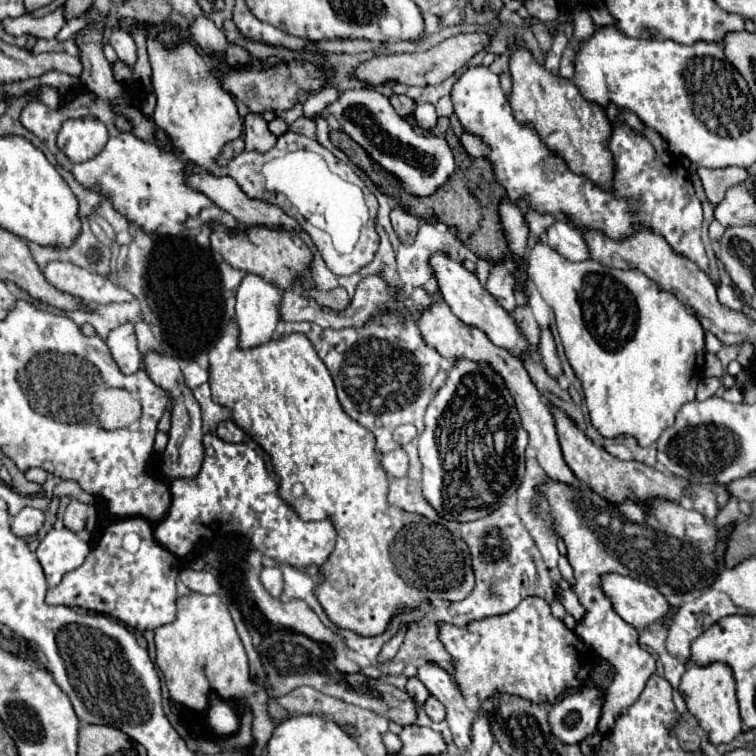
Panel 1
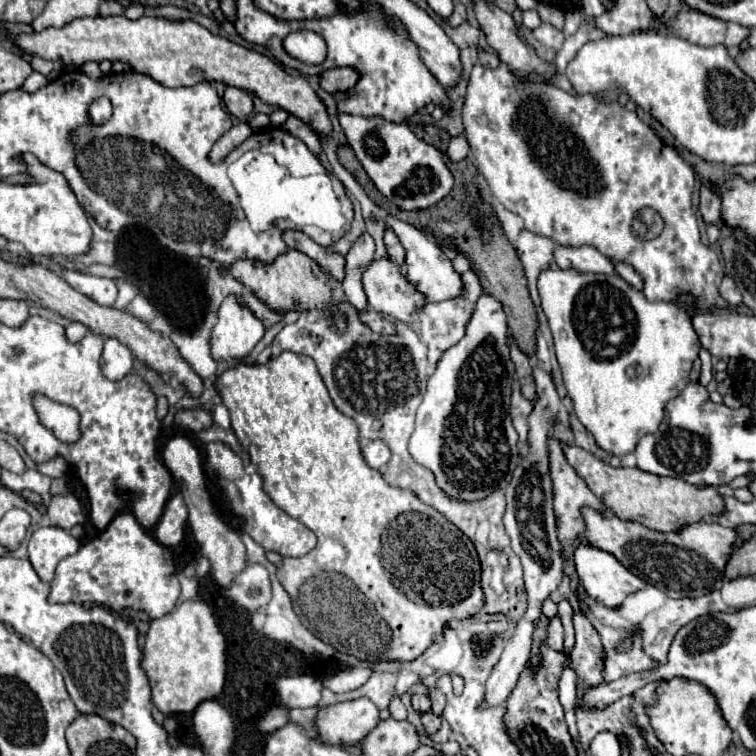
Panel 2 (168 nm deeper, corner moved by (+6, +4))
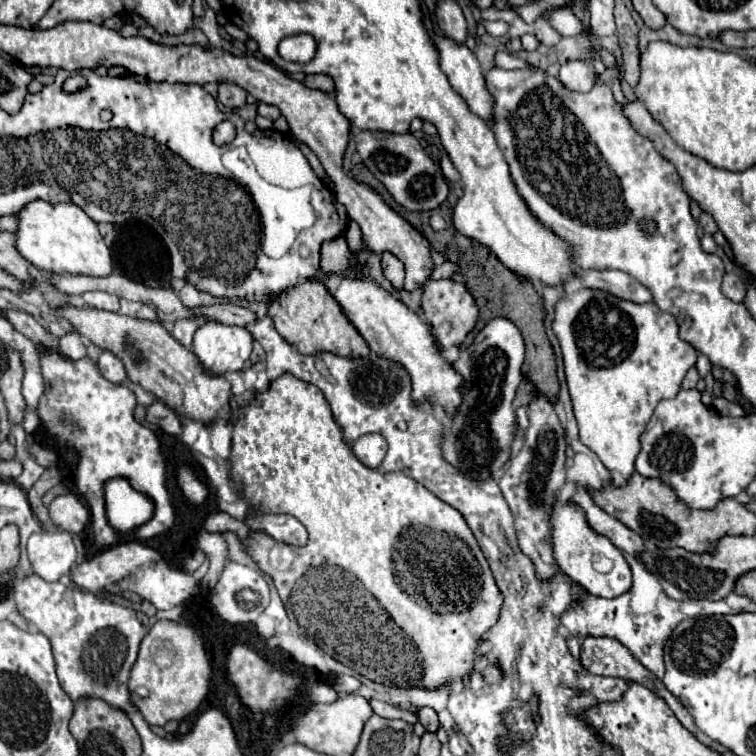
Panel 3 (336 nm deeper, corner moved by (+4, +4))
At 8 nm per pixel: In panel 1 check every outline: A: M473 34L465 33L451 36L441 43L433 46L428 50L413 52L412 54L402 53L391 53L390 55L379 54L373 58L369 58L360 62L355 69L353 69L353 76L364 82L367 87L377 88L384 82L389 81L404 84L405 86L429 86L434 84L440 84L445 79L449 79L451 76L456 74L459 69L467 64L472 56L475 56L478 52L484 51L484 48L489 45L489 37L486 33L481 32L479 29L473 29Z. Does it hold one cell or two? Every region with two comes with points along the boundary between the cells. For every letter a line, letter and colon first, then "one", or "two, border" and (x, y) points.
A: one

